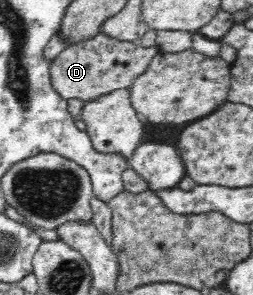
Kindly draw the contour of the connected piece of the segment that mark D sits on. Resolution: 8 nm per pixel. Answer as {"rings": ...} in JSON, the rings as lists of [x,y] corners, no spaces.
{"rings":[[[100,32],[91,39],[68,45],[51,61],[51,83],[66,100],[79,98],[86,104],[115,90],[130,88],[133,80],[146,72],[158,53],[160,50],[156,45],[140,46],[138,42],[124,42]]]}

